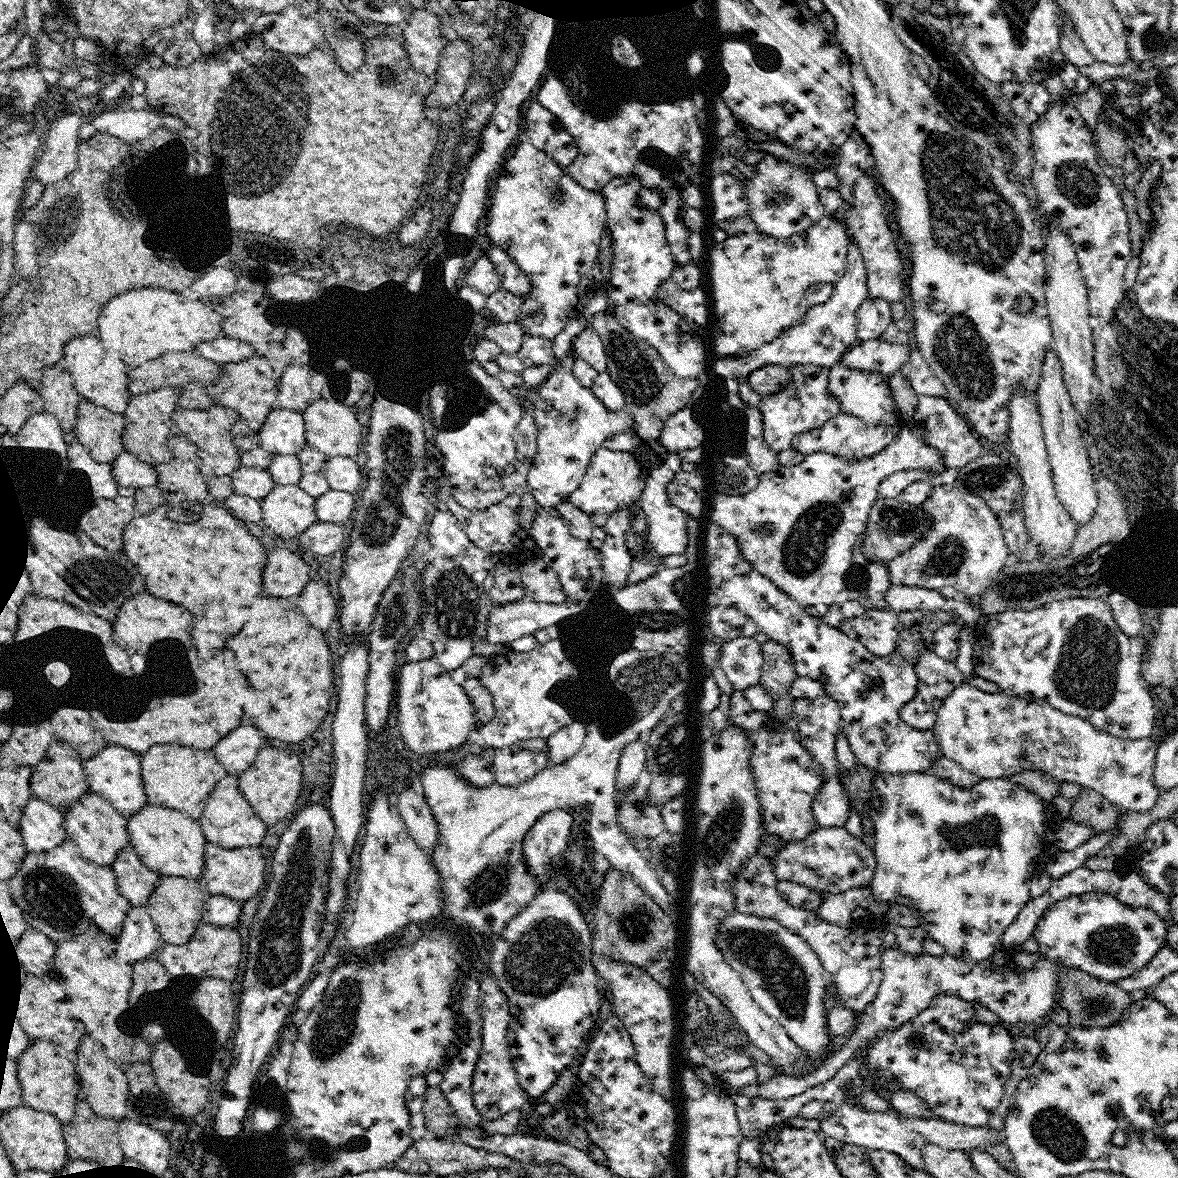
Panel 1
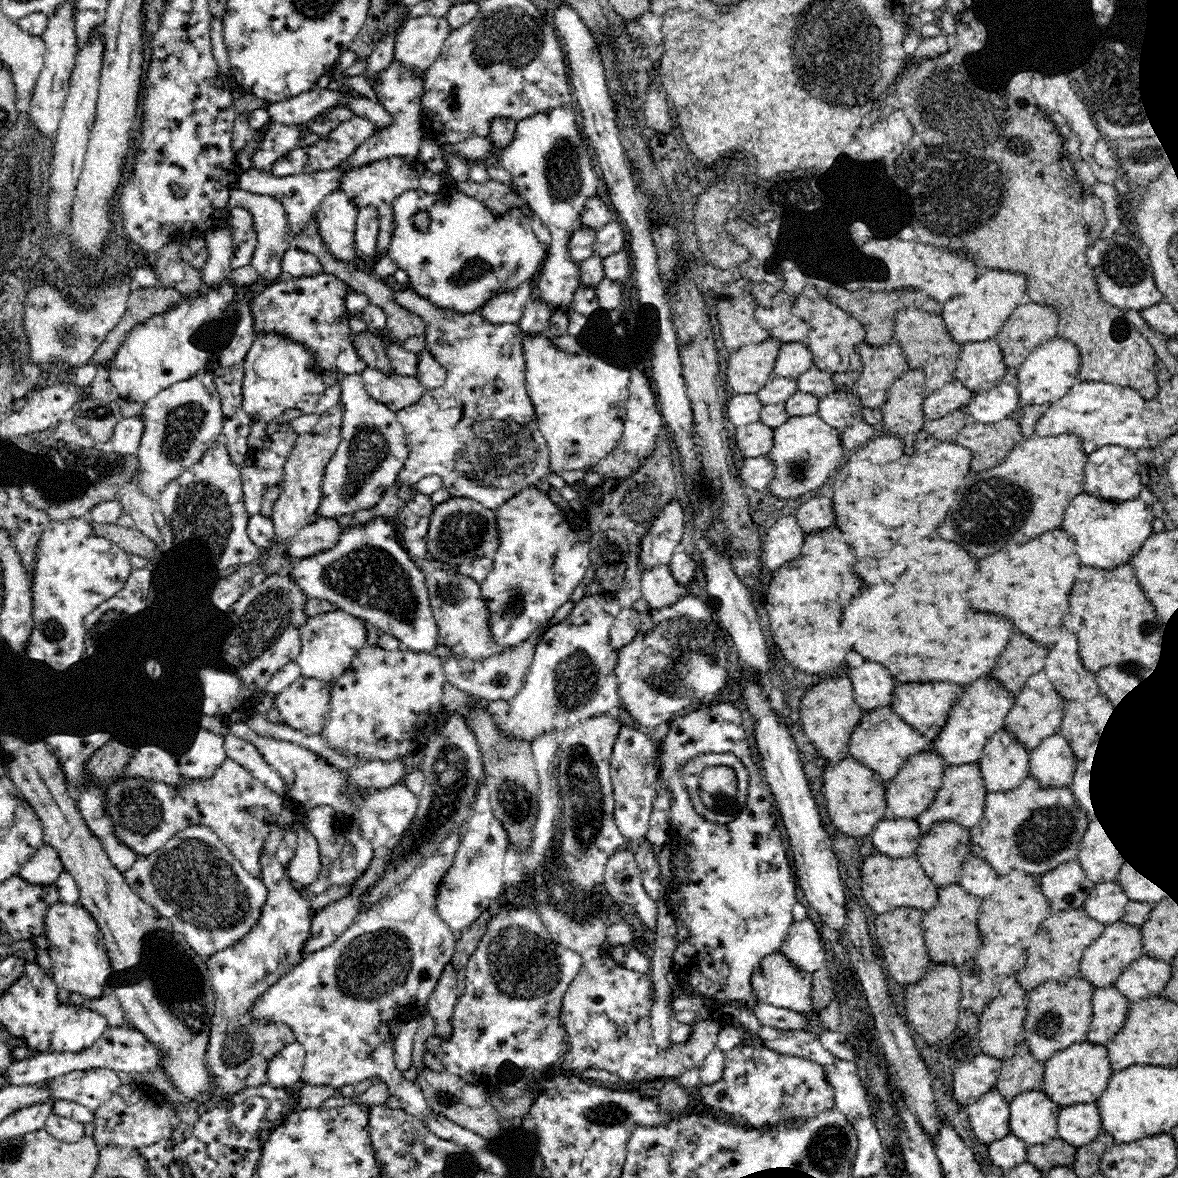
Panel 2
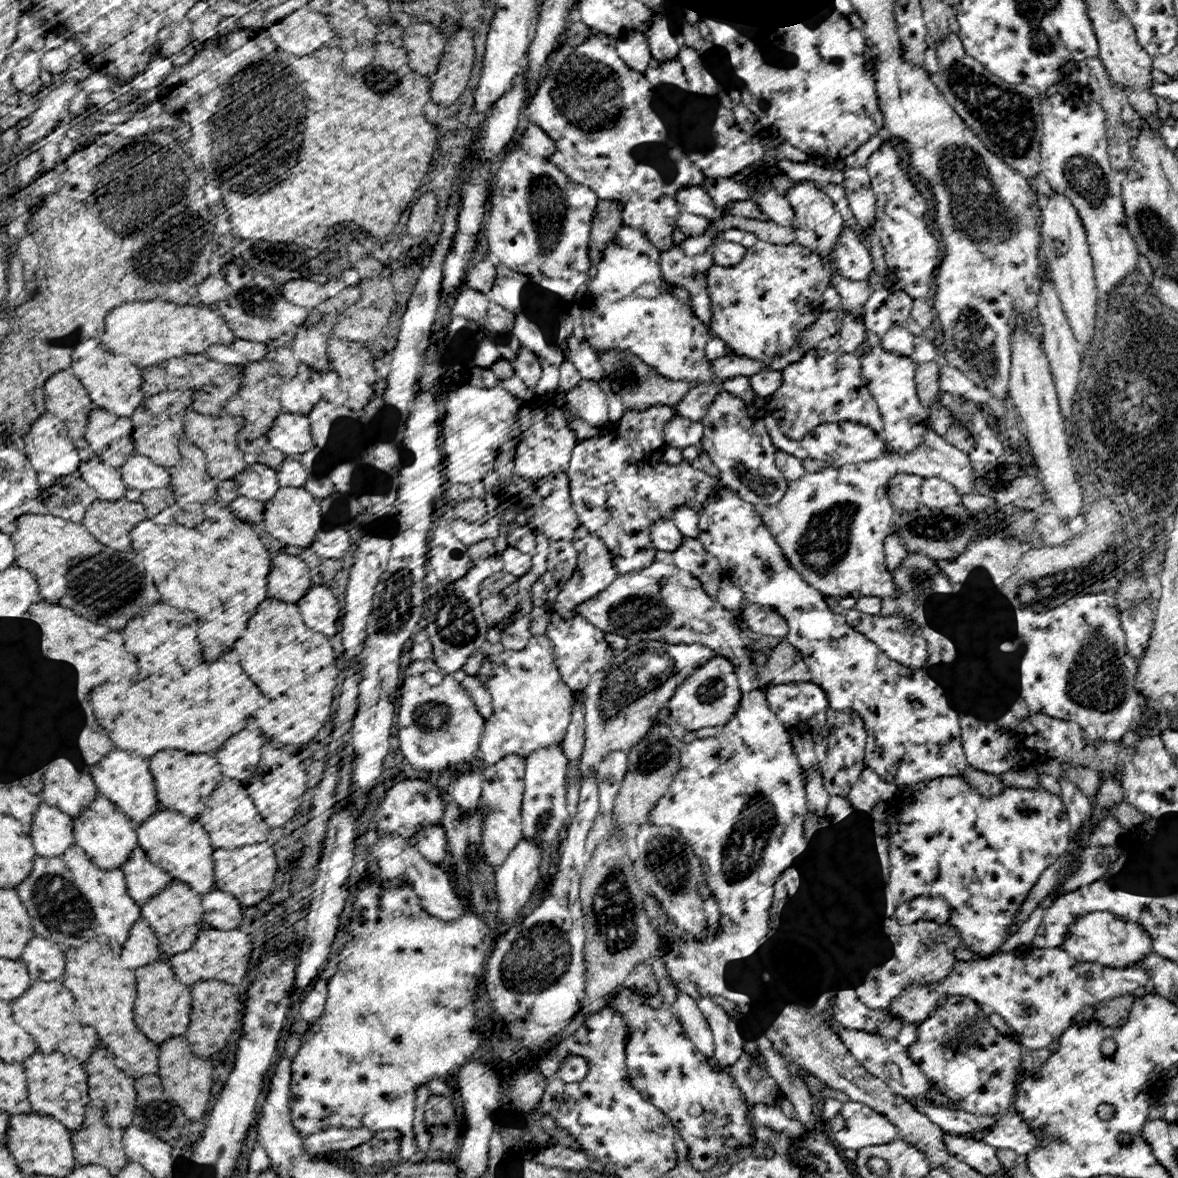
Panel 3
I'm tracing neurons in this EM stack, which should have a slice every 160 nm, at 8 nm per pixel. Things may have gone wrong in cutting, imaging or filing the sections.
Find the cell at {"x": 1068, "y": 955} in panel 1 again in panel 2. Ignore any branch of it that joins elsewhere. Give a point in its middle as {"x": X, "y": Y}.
{"x": 42, "y": 869}

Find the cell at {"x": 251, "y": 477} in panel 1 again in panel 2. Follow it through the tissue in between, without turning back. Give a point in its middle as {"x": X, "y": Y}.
{"x": 838, "y": 410}

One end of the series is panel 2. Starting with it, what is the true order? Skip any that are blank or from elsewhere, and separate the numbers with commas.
2, 3, 1

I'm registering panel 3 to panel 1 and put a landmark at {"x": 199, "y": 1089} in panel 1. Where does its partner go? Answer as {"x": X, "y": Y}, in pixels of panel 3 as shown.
{"x": 194, "y": 1089}

